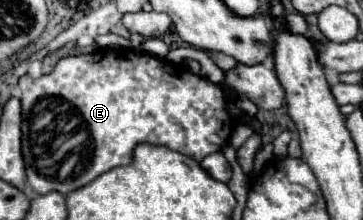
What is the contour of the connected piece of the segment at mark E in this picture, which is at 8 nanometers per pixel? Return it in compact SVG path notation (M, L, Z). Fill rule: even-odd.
M98 49L90 55L68 55L40 79L22 75L18 87L22 91L22 157L26 179L40 195L50 191L66 195L118 165L128 165L136 143L166 145L202 161L206 155L220 151L232 133L220 85L192 75L186 65L176 65L148 53Z

